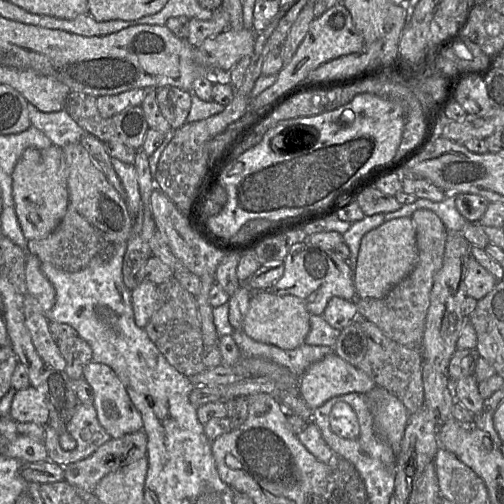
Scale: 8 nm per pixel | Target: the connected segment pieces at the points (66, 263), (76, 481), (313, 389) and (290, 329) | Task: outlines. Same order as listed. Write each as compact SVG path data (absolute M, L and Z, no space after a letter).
M70 204L61 222L52 233L46 238L27 242L28 252L38 257L41 263L47 262L59 270L71 273L84 269L100 249L99 232Z
M143 430L111 439L89 457L64 467L64 481L87 492L93 492L107 474L143 457L147 452L147 435Z
M335 352L313 363L301 375L299 381L300 395L312 409L337 396L349 393L367 395L376 386L375 382L366 373L343 360Z
M272 290L253 292L243 321L243 331L253 340L292 350L302 345L310 330L310 313L305 301L294 295L276 295Z

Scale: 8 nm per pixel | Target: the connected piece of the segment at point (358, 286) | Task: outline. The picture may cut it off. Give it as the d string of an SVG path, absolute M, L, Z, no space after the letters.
M411 217L386 220L380 226L367 232L361 239L354 268L353 283L357 298L383 298L417 264L418 250L416 230Z

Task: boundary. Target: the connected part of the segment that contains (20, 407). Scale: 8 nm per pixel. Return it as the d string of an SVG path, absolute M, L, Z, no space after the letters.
M30 386L16 392L12 399L9 416L17 423L48 424L49 409L44 395Z

